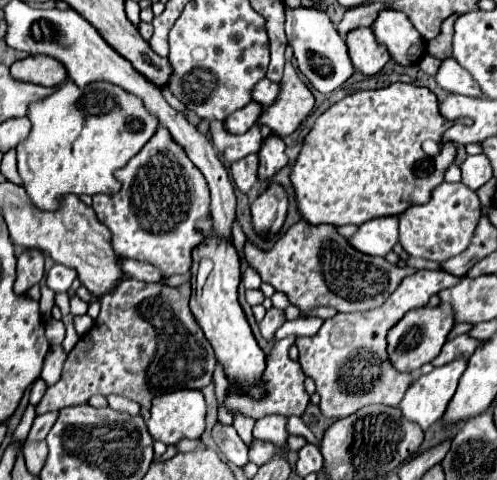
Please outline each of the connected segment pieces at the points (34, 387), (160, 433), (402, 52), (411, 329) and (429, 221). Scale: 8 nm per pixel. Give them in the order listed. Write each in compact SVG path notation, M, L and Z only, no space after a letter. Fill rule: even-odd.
M37 378L33 384L31 384L31 404L35 406L39 400L41 400L41 396L45 394L45 390L47 390L47 384L45 384L45 380L43 378Z
M183 388L153 398L151 418L147 422L147 428L155 440L161 440L165 444L175 444L181 438L199 438L205 430L205 398L201 390Z
M383 8L371 24L371 30L377 42L383 44L399 64L415 64L425 54L425 40L399 10Z
M439 304L437 308L425 306L425 308L417 308L417 310L407 312L397 322L397 326L393 326L389 330L389 336L387 336L387 352L389 352L391 364L401 372L419 370L423 364L431 362L439 354L451 328L453 328L453 310L447 304Z
M443 182L439 184L431 200L427 204L409 206L399 218L399 242L411 256L421 256L427 260L443 262L449 256L461 254L477 228L477 220L481 218L481 202L475 190L465 188L459 182Z

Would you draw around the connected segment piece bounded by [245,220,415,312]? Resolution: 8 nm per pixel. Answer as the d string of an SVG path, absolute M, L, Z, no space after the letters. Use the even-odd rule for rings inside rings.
M299 220L293 224L271 250L261 250L251 240L245 242L245 260L251 264L263 282L285 292L291 304L299 306L301 312L311 312L319 306L331 306L337 312L365 312L385 304L391 292L401 280L415 272L409 266L393 266L385 258L365 256L357 248L349 248L345 236L333 228L333 224L305 224Z

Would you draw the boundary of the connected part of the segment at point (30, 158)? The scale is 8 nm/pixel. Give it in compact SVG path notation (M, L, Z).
M65 80L51 96L33 102L27 116L33 128L29 136L21 140L21 144L17 144L17 168L27 196L41 210L57 210L59 198L69 192L77 196L93 196L97 192L115 194L121 188L121 182L117 182L115 178L115 170L123 168L147 144L147 140L159 126L159 120L145 110L143 102L137 96L109 82L93 82L85 88L79 88L71 80Z

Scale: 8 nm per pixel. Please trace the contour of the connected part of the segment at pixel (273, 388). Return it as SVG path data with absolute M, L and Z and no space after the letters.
M293 336L279 340L279 342L273 346L271 354L267 356L267 368L265 368L265 374L263 374L263 376L265 376L265 382L267 382L267 396L265 396L265 400L253 402L251 398L243 396L241 392L237 392L237 390L229 384L229 400L227 400L229 412L239 410L239 412L243 412L243 414L247 414L247 416L251 416L251 418L255 418L255 420L257 420L257 418L263 418L263 416L269 416L269 414L283 414L283 416L293 416L293 414L295 414L295 416L301 416L301 414L303 414L303 410L305 410L305 406L307 406L307 402L309 402L309 394L305 392L305 386L303 386L305 374L301 372L301 364L289 358L289 346L291 346L293 342L295 342Z

